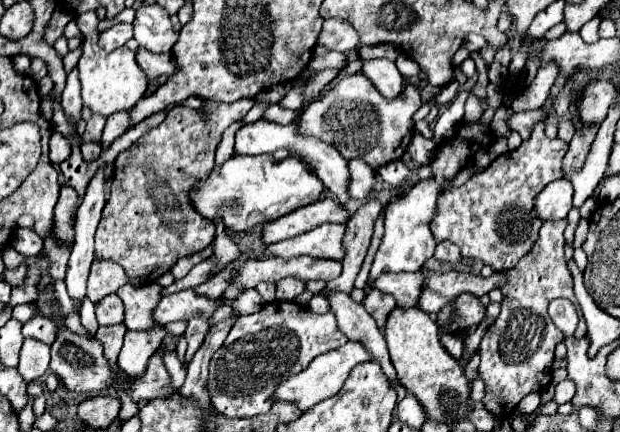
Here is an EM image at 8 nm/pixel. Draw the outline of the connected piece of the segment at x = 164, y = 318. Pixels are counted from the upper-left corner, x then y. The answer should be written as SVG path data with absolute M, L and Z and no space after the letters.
M183 290L171 296L161 298L161 302L153 310L153 320L159 326L169 324L171 320L187 320L187 362L203 344L203 338L209 328L209 316L219 308L219 300L209 300L203 296L195 296L193 290Z

